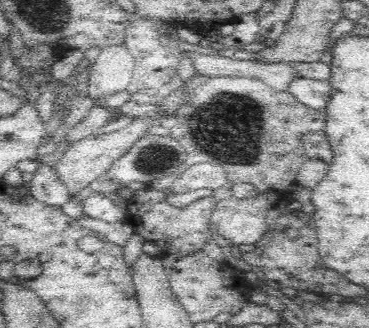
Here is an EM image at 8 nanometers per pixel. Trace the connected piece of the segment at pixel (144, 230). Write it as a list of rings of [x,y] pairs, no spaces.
[[[147,185],[139,195],[133,195],[129,203],[131,205],[124,220],[133,227],[134,233],[142,235],[147,242],[159,245],[164,254],[178,253],[188,256],[203,252],[205,243],[213,239],[213,233],[209,229],[216,207],[213,197],[198,199],[185,209],[176,209],[167,202],[165,194]]]

